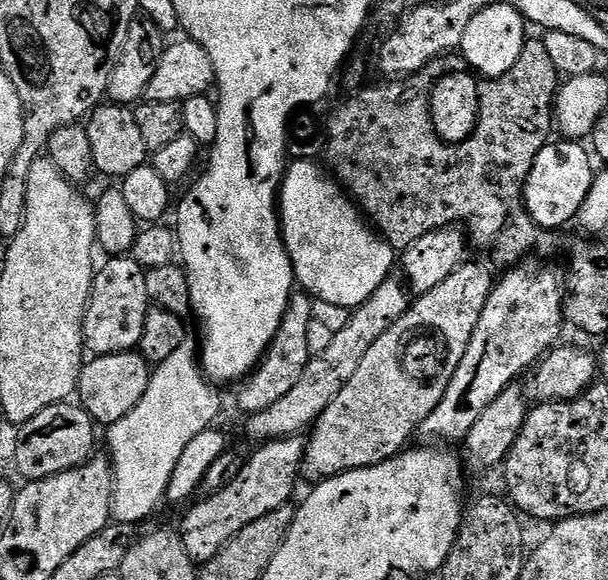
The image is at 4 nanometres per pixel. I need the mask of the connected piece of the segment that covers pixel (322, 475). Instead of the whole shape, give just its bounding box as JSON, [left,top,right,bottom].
[300,261,496,485]

